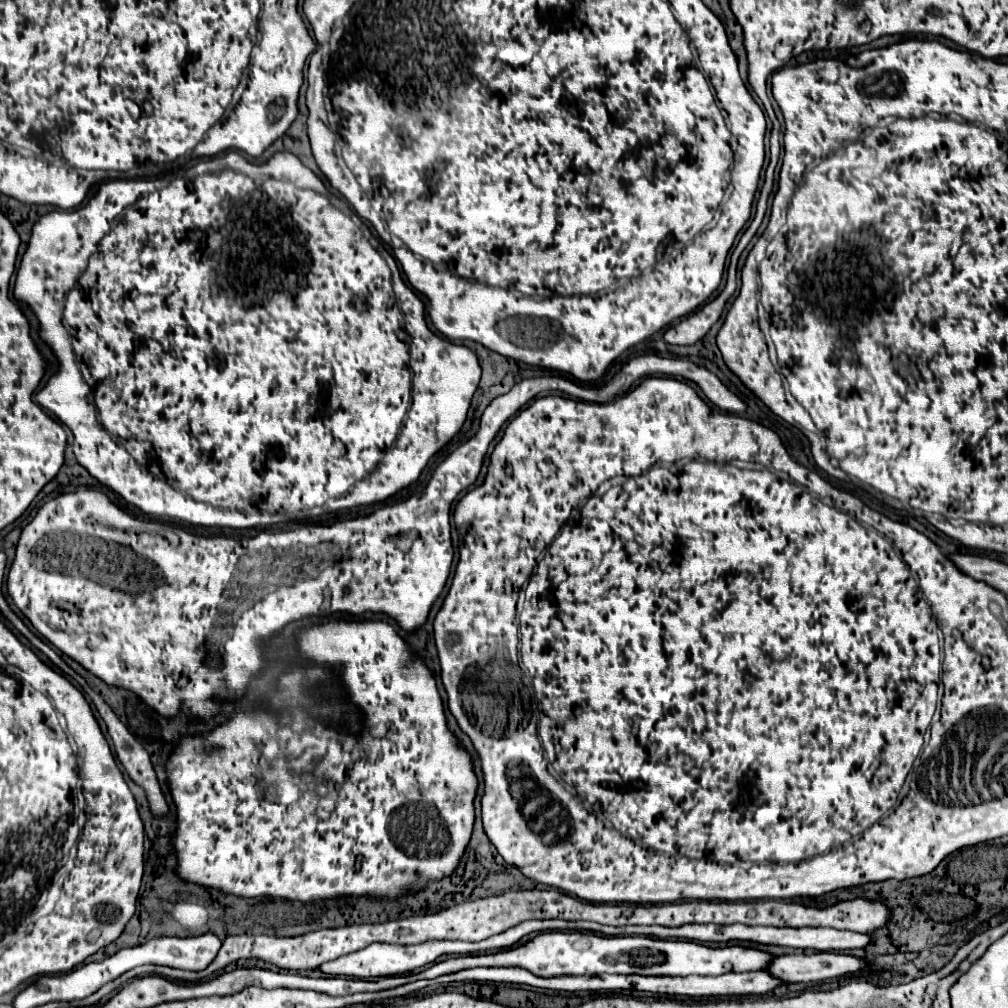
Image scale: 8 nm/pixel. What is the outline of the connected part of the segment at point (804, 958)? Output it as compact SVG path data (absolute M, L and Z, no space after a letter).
M784 954L770 960L766 972L780 976L784 982L820 982L826 978L838 978L844 974L854 974L866 966L866 958L856 958L848 954Z

